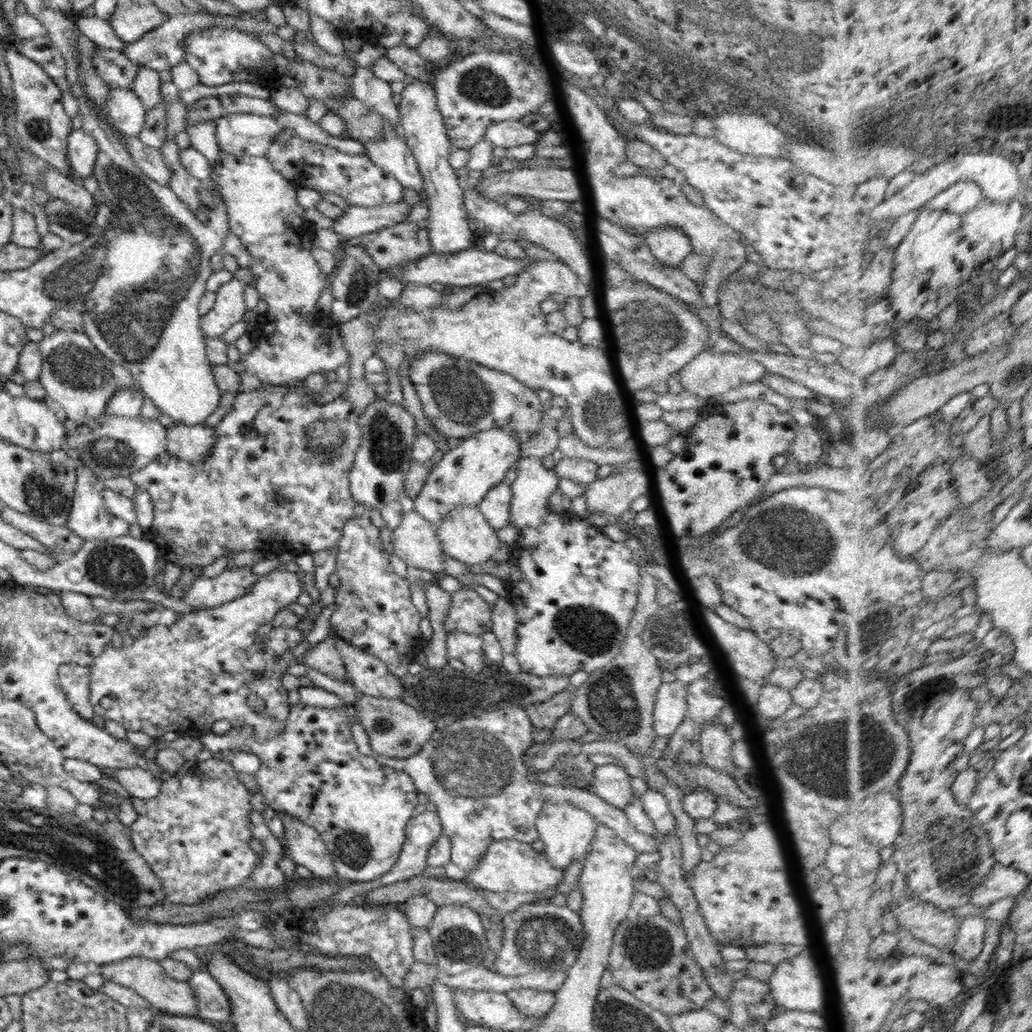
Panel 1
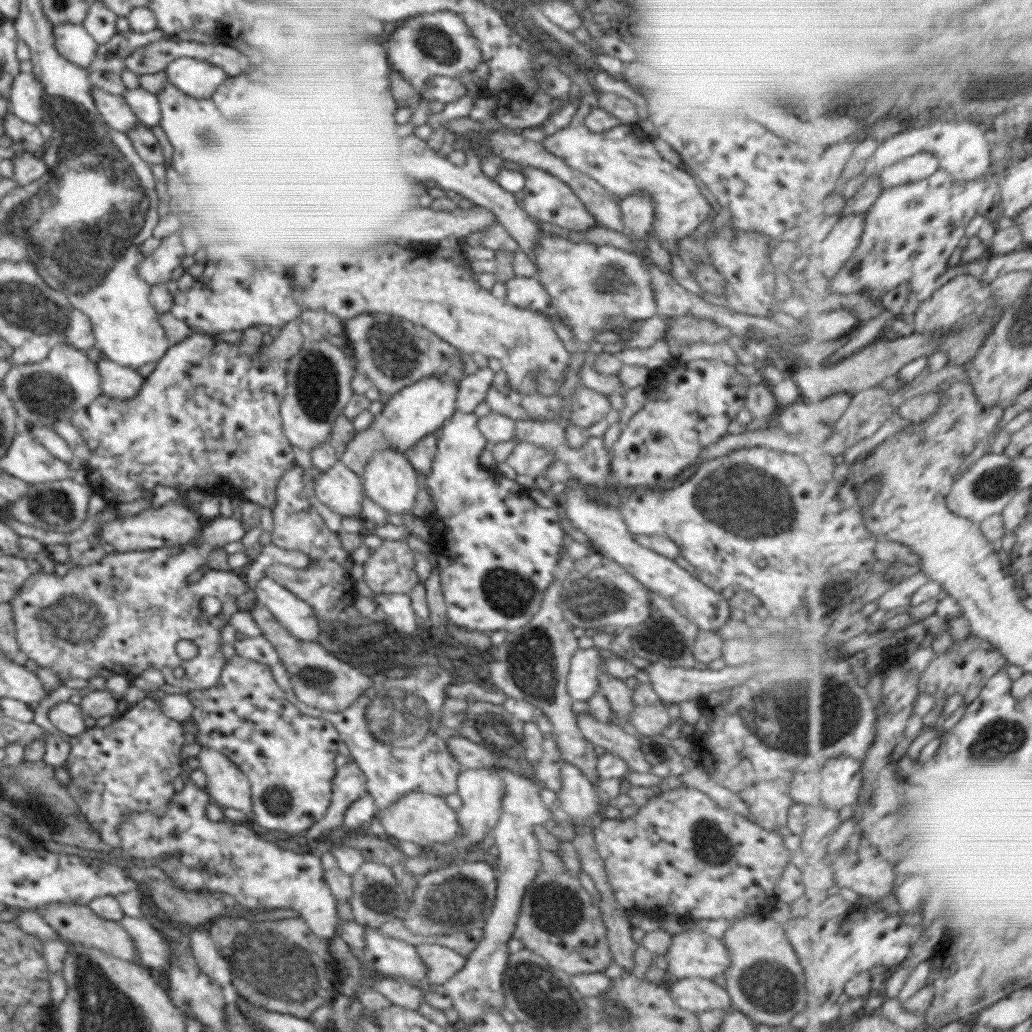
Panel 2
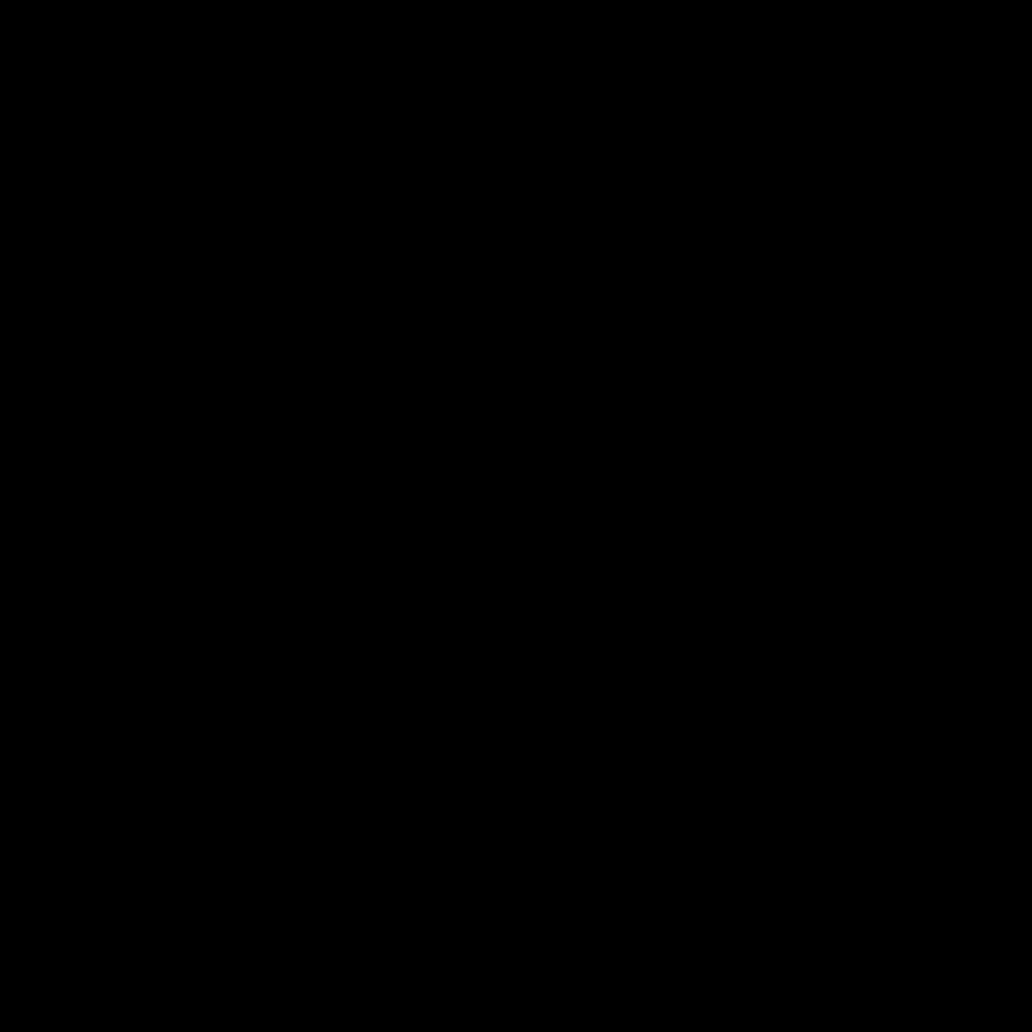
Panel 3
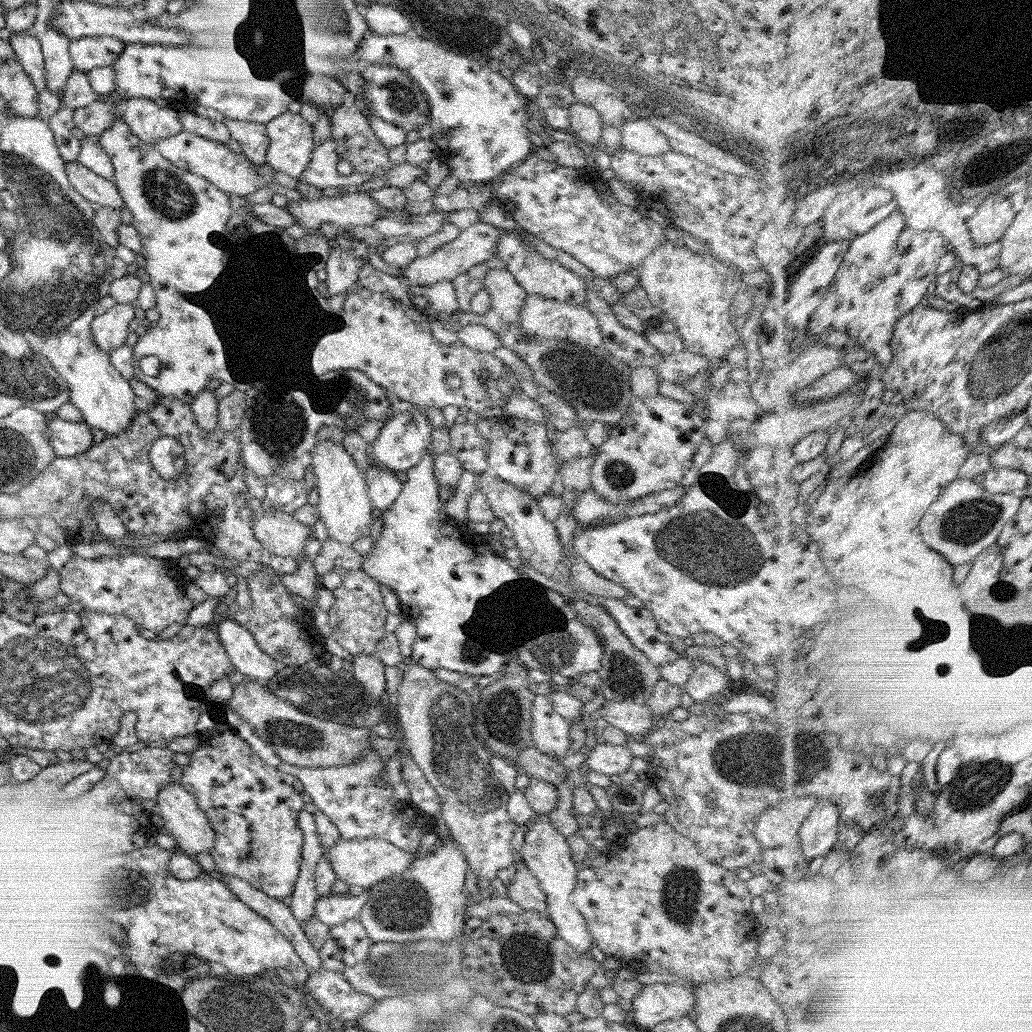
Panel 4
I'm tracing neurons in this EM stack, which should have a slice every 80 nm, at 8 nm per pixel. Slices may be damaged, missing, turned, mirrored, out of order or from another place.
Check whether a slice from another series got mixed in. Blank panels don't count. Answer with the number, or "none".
none

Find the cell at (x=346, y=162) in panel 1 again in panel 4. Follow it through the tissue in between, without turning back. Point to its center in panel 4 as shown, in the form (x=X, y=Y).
(x=230, y=172)

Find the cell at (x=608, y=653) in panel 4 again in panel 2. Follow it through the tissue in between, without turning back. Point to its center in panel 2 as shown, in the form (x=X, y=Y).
(x=668, y=638)

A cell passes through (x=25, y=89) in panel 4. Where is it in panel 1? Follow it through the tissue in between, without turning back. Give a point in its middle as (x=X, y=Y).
(x=127, y=113)

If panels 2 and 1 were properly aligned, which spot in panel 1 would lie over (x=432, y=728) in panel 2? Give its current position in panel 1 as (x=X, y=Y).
(x=506, y=772)

